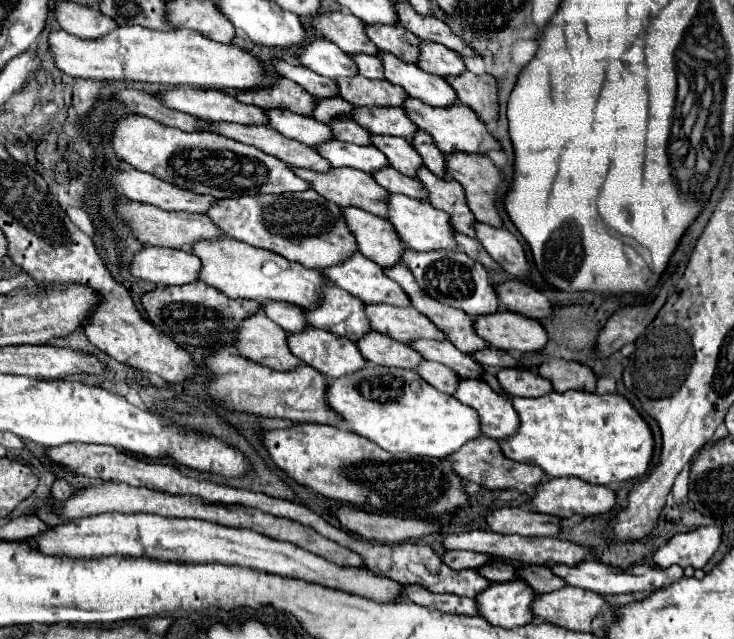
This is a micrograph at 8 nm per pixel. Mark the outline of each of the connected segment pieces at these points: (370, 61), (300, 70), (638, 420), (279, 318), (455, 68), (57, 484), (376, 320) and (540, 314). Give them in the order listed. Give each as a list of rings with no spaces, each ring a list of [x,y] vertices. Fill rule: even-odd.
[[[359,54],[359,56],[353,56],[353,60],[357,62],[361,76],[371,78],[371,80],[383,80],[383,78],[385,78],[385,72],[383,72],[383,62],[381,62],[381,58],[379,58],[379,56]]]
[[[277,60],[275,62],[275,70],[281,76],[285,76],[285,78],[297,82],[299,86],[303,86],[309,94],[313,94],[319,100],[321,98],[339,96],[339,88],[337,88],[335,80],[325,78],[325,76],[319,76],[319,74],[311,72],[309,68],[305,68],[305,66],[293,66],[293,64],[285,62],[285,60]]]
[[[567,390],[567,392],[551,392],[541,398],[513,396],[511,400],[513,400],[513,408],[517,410],[517,414],[521,418],[521,428],[515,436],[505,438],[501,442],[501,450],[507,458],[511,458],[515,462],[537,464],[551,478],[577,476],[591,484],[601,484],[601,486],[639,478],[649,470],[649,464],[653,458],[653,448],[655,448],[653,432],[625,396]]]
[[[265,302],[265,314],[287,332],[303,332],[307,328],[305,308],[289,302]]]
[[[421,42],[421,60],[417,62],[425,72],[447,78],[447,76],[459,76],[465,72],[465,62],[463,58],[445,48],[443,44],[423,44]]]
[[[57,478],[57,480],[53,482],[51,496],[53,496],[53,500],[65,500],[65,496],[69,496],[69,492],[71,492],[71,490],[73,490],[73,486],[71,486],[67,480]]]
[[[371,304],[367,306],[371,328],[379,334],[391,336],[393,340],[411,344],[421,338],[429,340],[447,340],[447,334],[441,332],[437,326],[431,324],[429,318],[425,318],[415,308],[397,308],[397,306],[381,306]]]
[[[507,280],[503,284],[497,284],[497,292],[501,310],[511,310],[535,320],[543,320],[555,310],[541,290],[521,280]]]

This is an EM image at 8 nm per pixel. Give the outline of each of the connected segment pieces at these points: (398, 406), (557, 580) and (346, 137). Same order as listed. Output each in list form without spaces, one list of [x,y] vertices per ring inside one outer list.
[[[373,362],[341,380],[327,384],[329,406],[343,416],[345,428],[357,432],[387,452],[407,452],[429,458],[447,458],[465,442],[481,436],[481,420],[473,408],[459,404],[451,394],[439,392],[427,384],[417,372],[401,368],[385,368]]]
[[[523,566],[517,570],[517,576],[521,580],[525,580],[527,584],[531,584],[531,588],[537,590],[537,594],[555,592],[565,586],[565,580],[557,574],[553,574],[551,568],[547,568],[547,566]]]
[[[337,120],[337,124],[331,124],[333,136],[341,142],[353,142],[359,146],[369,146],[371,142],[371,132],[363,126],[359,126],[355,120]]]

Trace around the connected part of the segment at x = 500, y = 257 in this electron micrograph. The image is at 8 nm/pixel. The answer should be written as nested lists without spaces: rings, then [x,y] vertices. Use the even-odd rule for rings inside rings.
[[[475,224],[477,238],[483,244],[483,248],[491,254],[495,262],[499,262],[505,272],[525,278],[531,272],[531,262],[525,258],[525,250],[519,244],[519,240],[505,228],[493,228],[489,224]]]

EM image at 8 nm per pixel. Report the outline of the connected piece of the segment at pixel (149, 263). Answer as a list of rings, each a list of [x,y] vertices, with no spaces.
[[[145,246],[133,256],[131,274],[155,284],[191,284],[199,280],[201,260],[185,250]]]

